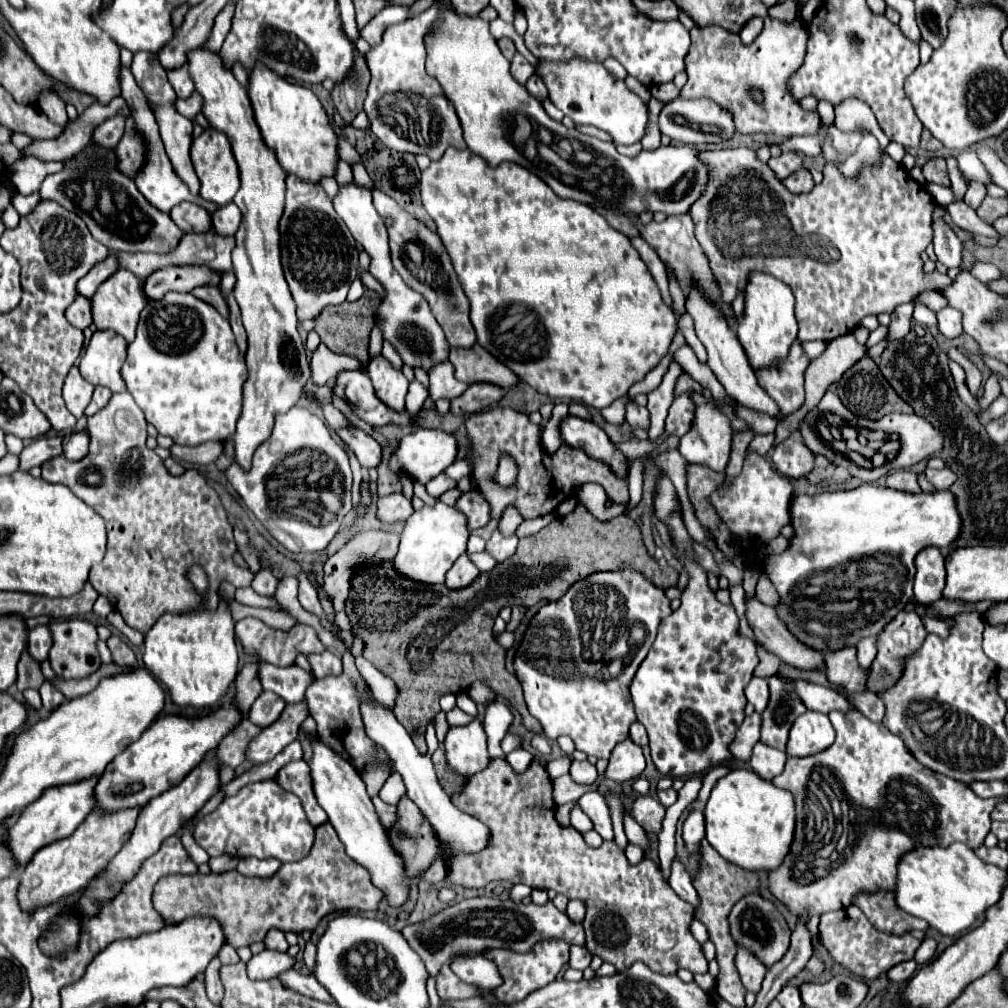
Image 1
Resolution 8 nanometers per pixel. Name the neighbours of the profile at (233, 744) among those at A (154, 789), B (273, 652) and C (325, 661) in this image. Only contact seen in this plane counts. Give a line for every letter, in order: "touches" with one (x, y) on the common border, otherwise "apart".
A: touches (227, 733)
B: apart
C: apart

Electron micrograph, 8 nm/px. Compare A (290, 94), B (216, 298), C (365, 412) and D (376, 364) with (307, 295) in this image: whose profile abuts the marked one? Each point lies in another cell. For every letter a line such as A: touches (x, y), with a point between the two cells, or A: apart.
A: touches (303, 179)
B: apart
C: apart
D: apart

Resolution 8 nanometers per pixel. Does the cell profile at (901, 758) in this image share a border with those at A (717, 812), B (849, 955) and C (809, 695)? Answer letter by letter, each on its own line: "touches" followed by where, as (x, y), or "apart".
A: touches (794, 822)
B: touches (836, 910)
C: touches (841, 711)

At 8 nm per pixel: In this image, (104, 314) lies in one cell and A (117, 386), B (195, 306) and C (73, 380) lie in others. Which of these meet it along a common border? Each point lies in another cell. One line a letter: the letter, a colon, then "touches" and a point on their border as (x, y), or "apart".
A: touches (115, 332)
B: touches (138, 322)
C: apart

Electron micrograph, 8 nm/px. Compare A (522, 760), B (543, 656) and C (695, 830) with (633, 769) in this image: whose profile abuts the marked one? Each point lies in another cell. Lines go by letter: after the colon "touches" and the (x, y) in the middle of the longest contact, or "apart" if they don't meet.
A: apart
B: touches (615, 745)
C: apart

